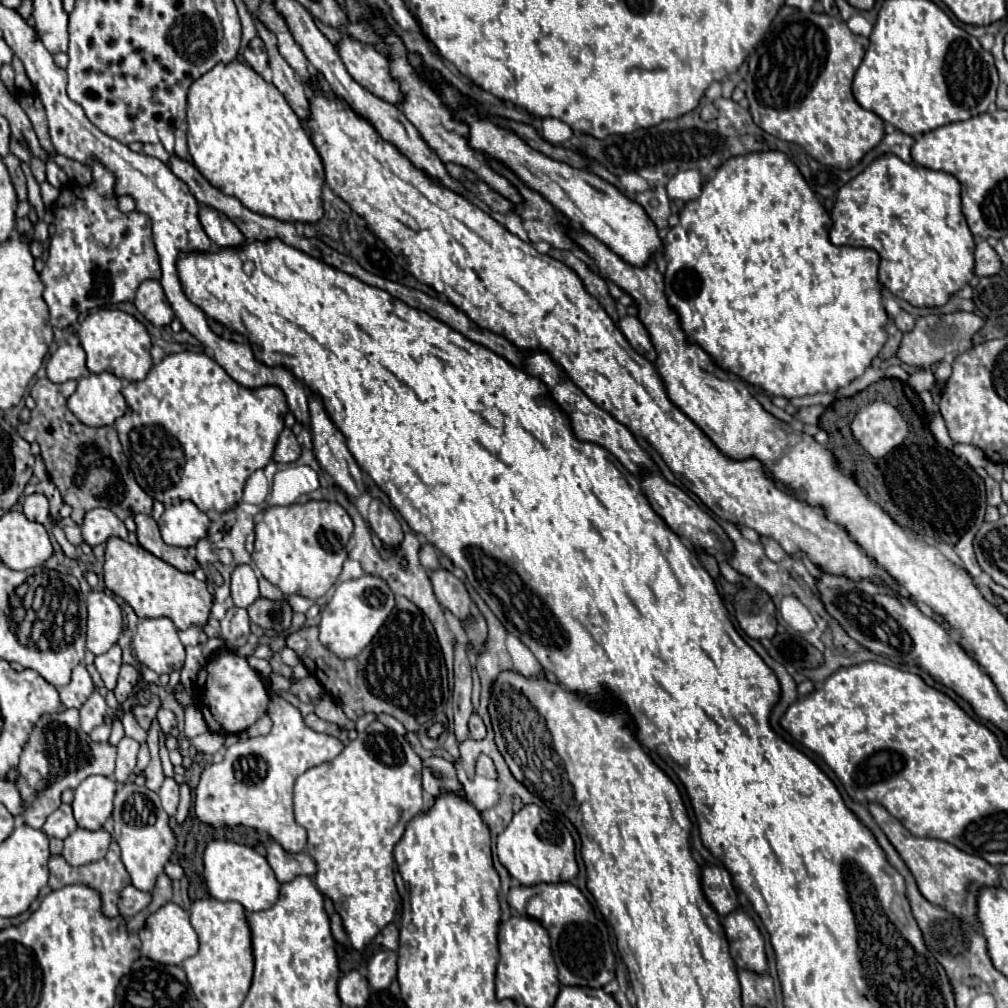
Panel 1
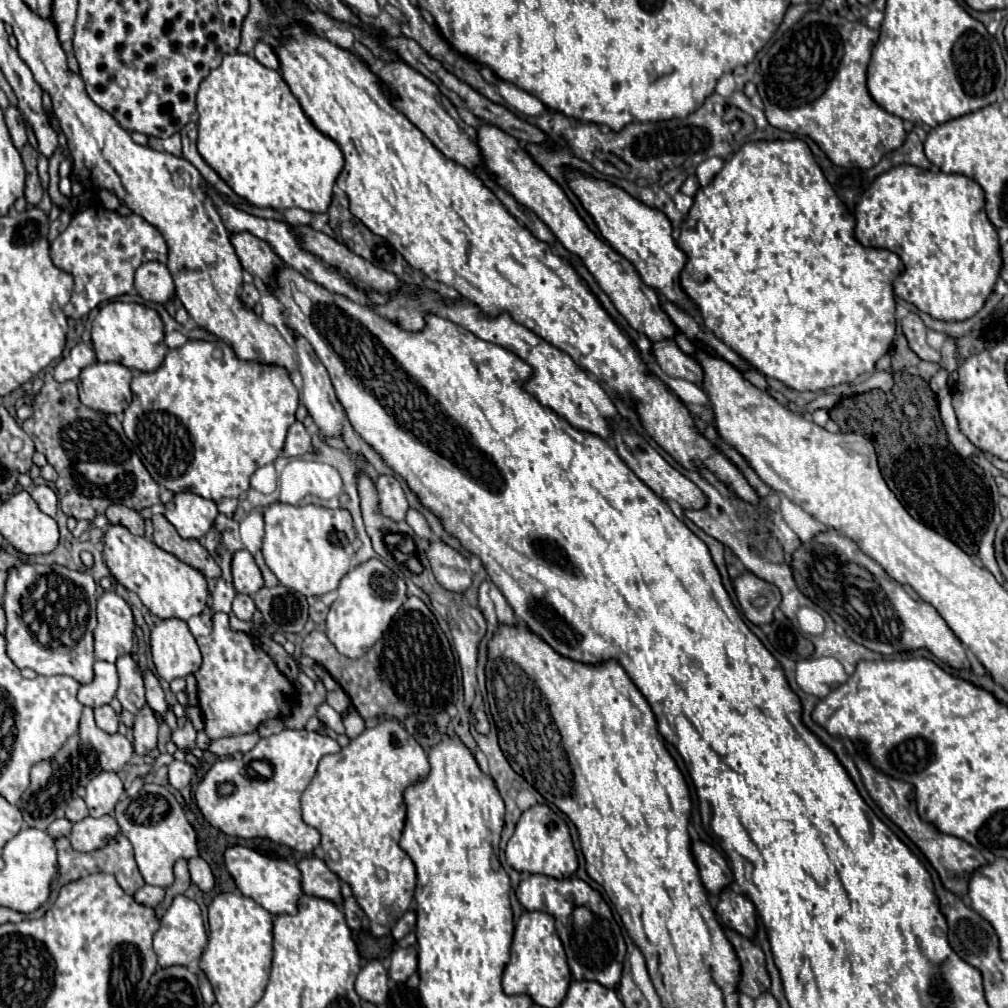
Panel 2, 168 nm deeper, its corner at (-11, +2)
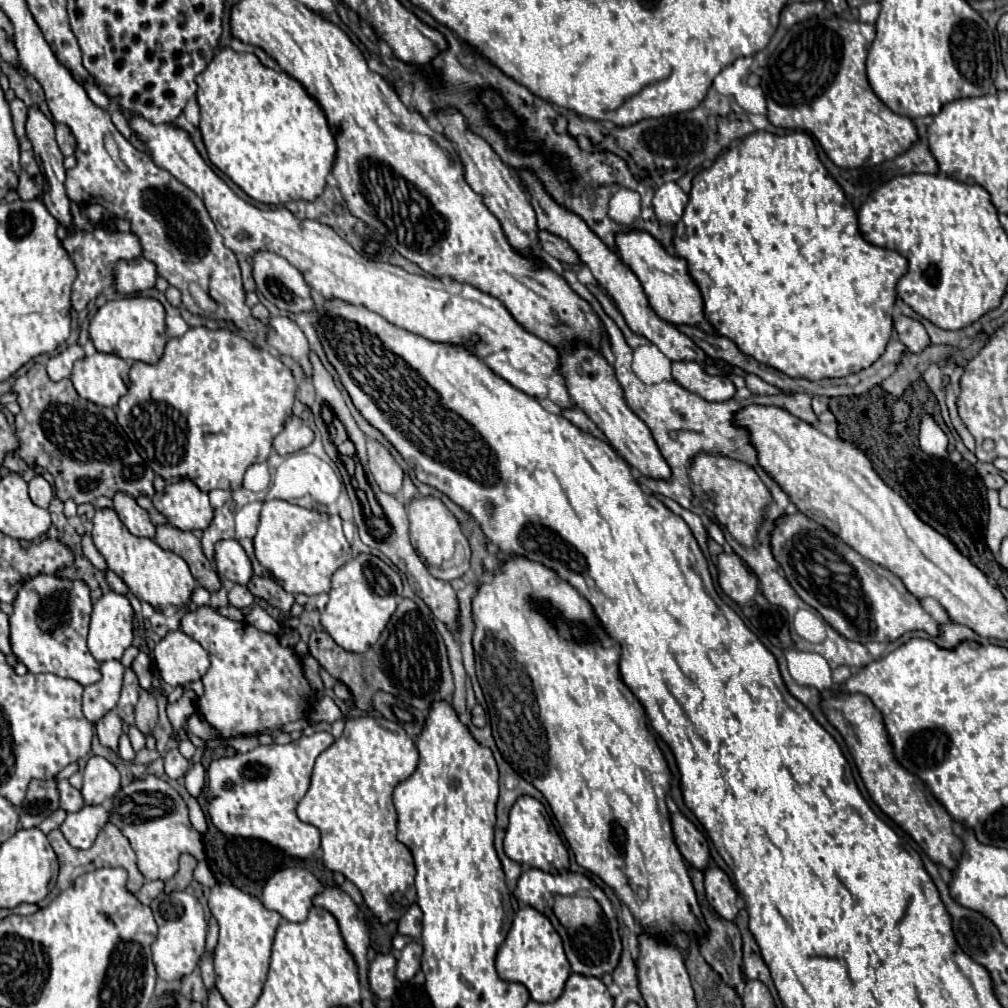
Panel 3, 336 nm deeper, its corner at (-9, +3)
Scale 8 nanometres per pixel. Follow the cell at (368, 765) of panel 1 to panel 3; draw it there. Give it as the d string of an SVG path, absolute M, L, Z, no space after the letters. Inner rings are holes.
M370 716L348 718L344 734L316 758L312 784L298 804L298 818L306 824L316 826L322 834L322 860L326 868L344 874L362 892L366 906L382 924L398 920L416 902L414 858L410 850L396 840L398 814L392 804L392 790L396 788L396 784L404 782L416 770L416 766L416 744L410 740L410 736L406 736L400 724Z

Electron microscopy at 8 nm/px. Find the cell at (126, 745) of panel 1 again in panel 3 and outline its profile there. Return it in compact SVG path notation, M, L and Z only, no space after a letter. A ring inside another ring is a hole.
M140 692L140 702L136 704L136 726L144 736L150 736L158 724L156 698L148 692Z

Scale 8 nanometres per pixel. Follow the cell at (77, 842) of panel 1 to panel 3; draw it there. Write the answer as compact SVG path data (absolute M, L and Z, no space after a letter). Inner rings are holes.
M84 806L82 810L68 814L60 830L74 848L90 848L106 824L108 812L102 806Z

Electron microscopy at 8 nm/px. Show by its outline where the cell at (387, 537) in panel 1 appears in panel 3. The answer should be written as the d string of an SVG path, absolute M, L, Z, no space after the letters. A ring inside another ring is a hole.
M368 440L368 458L370 458L370 472L380 490L390 496L396 496L402 490L404 472L394 462L390 452L382 444Z

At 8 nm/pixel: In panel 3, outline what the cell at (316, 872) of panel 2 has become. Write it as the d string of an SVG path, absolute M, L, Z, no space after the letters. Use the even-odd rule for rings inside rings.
M324 886L324 890L314 896L314 906L326 908L328 912L334 914L334 918L340 924L346 946L348 946L348 950L352 952L352 956L354 956L354 960L358 964L360 982L364 986L368 986L366 984L366 972L368 972L366 948L368 948L370 940L368 940L368 928L366 928L364 916L358 910L358 906L338 886Z

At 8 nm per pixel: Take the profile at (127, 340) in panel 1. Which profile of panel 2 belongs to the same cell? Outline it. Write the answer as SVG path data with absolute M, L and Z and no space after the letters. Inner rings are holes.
M110 301L100 307L96 319L92 321L92 343L98 361L116 361L138 371L158 369L168 353L164 343L164 323L158 311L138 303Z

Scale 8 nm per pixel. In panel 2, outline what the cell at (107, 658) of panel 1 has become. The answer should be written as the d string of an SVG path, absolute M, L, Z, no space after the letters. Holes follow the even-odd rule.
M124 655L116 661L118 667L118 677L120 677L120 687L118 687L118 701L122 707L130 713L138 713L138 709L146 703L144 699L144 683L142 683L142 671L138 663L130 657Z

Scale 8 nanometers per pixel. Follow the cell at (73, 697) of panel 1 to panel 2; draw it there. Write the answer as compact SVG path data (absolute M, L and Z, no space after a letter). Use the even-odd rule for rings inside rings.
M96 661L94 673L96 673L96 679L92 683L82 685L78 691L78 701L92 709L96 709L100 705L110 705L110 701L116 697L116 689L118 689L116 665L112 665L108 661Z

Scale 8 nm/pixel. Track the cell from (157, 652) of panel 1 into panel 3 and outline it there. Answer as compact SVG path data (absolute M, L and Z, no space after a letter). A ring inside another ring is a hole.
M182 630L168 632L154 646L154 660L162 680L170 686L200 680L210 666L208 652Z

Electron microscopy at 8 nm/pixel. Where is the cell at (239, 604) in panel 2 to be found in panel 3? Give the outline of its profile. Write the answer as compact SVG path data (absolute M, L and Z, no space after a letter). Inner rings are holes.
M234 586L234 588L228 592L228 600L230 600L230 604L232 604L234 608L244 610L244 608L252 606L254 596L250 594L250 590L248 590L246 586Z

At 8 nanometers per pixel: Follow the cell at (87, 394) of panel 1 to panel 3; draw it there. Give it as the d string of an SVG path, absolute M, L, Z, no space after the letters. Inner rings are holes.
M96 352L74 364L70 380L84 400L114 408L128 392L128 372L130 364L120 356Z

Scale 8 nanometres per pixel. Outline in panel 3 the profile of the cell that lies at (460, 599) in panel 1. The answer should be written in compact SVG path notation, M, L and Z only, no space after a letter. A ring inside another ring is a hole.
M414 498L408 506L408 516L412 544L424 560L428 572L444 582L462 578L470 568L470 546L452 512L448 512L448 508L438 498Z

